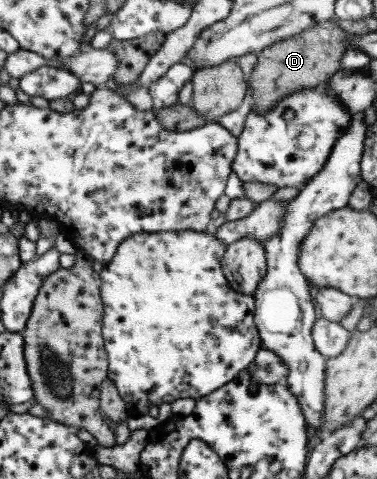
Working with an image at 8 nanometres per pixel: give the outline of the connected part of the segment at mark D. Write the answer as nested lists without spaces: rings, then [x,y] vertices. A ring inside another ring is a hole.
[[[327,20],[315,23],[298,35],[270,44],[256,52],[256,63],[248,79],[253,100],[250,110],[267,112],[291,92],[325,84],[341,68],[341,55],[346,50],[346,35],[339,26]]]

